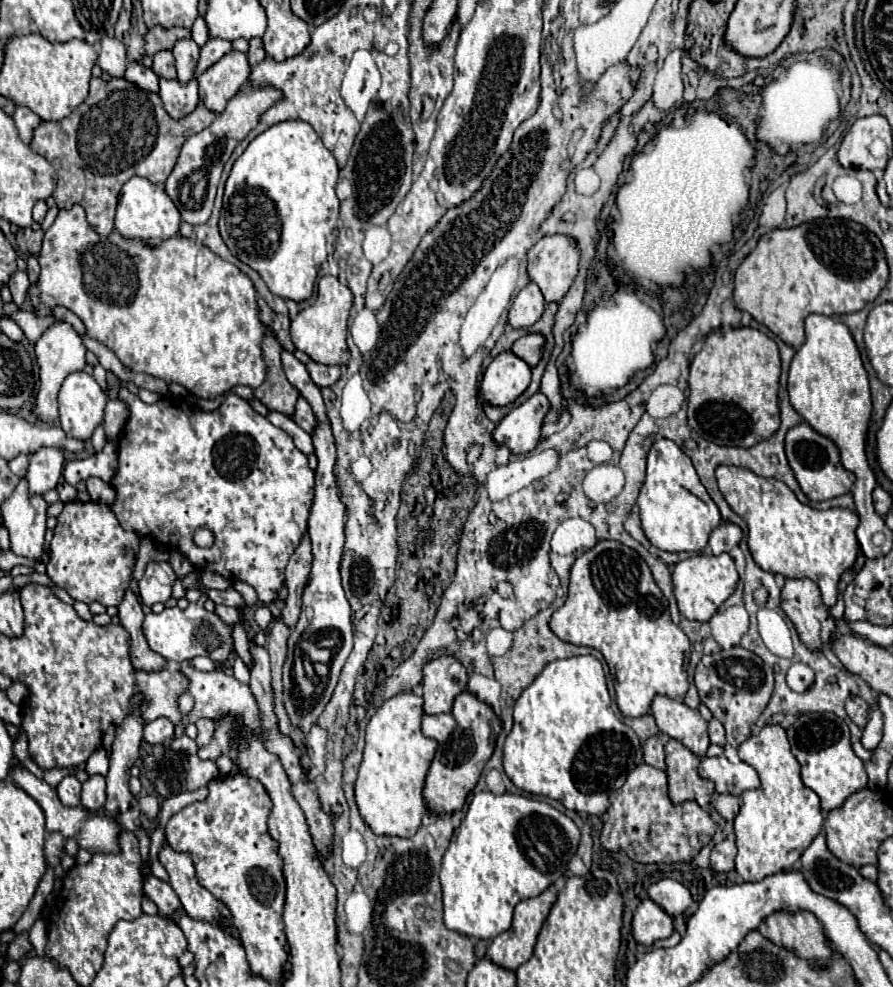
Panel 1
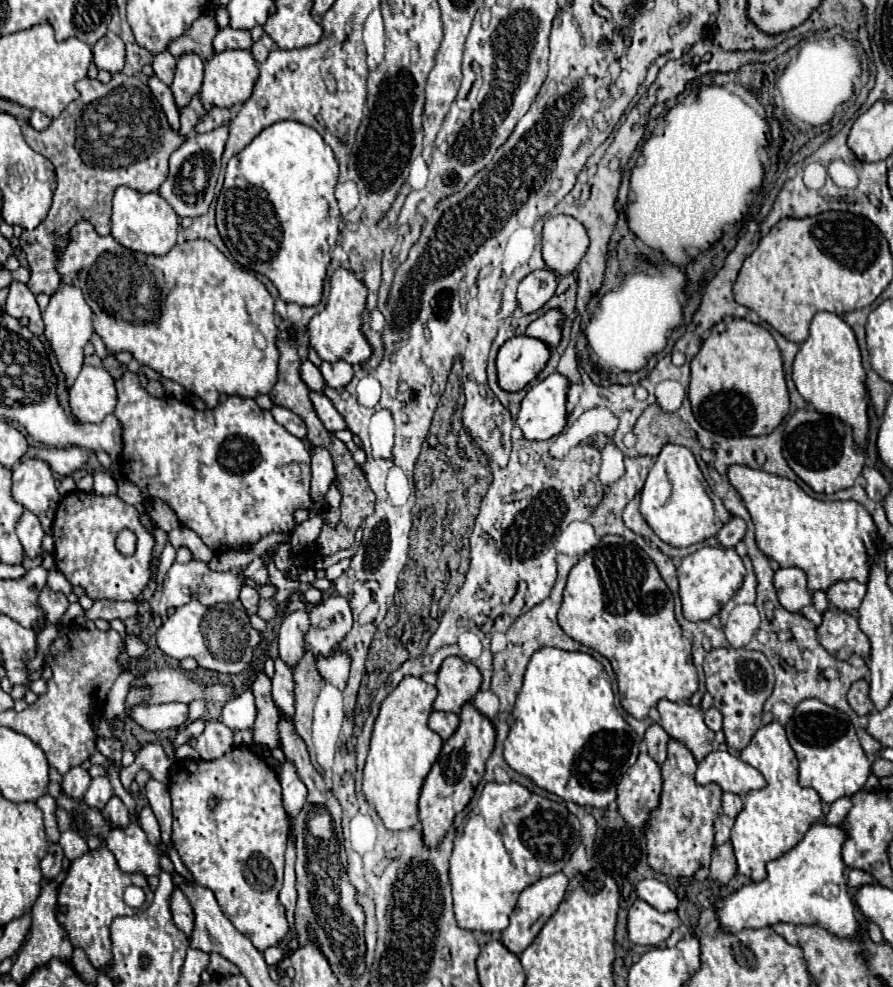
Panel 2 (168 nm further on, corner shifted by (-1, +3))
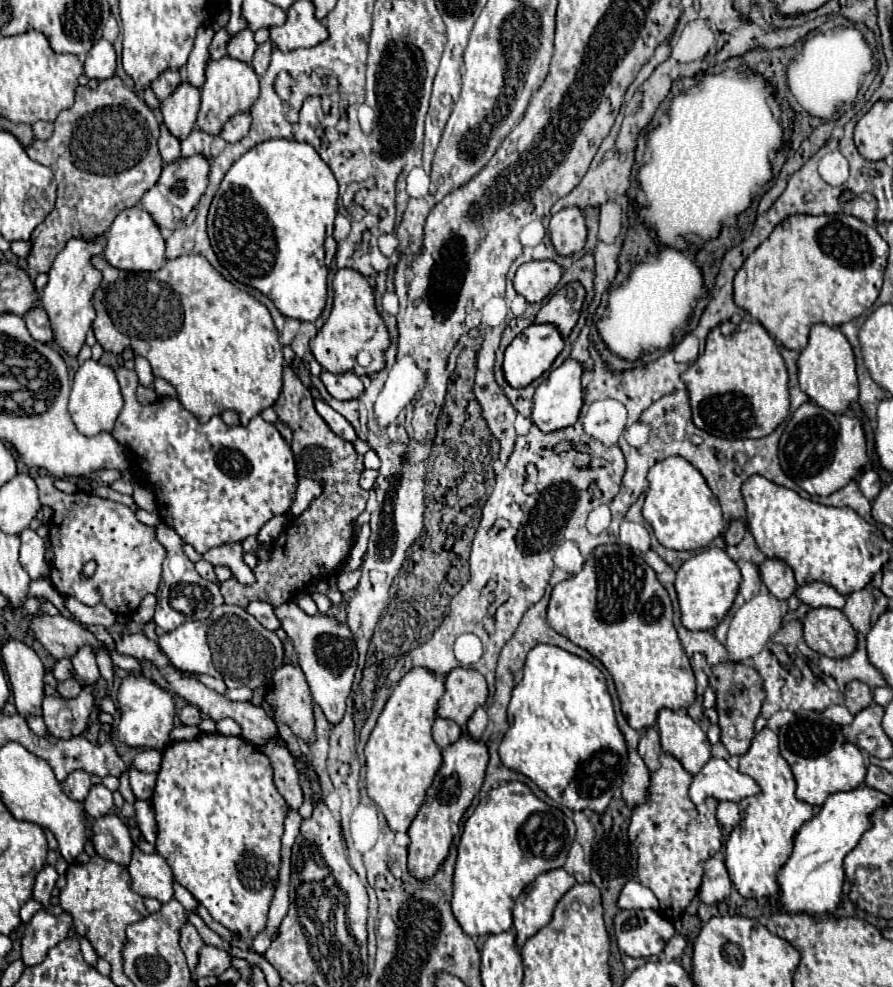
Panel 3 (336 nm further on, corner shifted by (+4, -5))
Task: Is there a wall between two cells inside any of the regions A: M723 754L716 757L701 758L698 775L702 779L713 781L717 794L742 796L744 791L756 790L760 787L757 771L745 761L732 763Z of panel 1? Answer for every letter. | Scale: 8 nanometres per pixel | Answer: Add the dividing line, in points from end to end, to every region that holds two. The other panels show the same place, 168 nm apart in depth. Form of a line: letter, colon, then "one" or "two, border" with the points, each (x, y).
A: one

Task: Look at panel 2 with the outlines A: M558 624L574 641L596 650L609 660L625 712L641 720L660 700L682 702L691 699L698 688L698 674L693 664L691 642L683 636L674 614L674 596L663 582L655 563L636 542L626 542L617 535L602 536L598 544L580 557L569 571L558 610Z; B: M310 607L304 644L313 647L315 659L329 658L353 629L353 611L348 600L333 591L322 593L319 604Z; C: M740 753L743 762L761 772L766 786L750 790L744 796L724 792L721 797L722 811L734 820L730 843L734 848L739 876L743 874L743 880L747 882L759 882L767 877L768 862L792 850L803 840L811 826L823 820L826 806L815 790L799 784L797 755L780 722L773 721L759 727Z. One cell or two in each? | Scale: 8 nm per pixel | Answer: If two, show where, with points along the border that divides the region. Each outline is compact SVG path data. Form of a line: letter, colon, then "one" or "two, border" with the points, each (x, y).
A: one
B: one
C: two, border (743, 796), (741, 799), (742, 807), (733, 819)

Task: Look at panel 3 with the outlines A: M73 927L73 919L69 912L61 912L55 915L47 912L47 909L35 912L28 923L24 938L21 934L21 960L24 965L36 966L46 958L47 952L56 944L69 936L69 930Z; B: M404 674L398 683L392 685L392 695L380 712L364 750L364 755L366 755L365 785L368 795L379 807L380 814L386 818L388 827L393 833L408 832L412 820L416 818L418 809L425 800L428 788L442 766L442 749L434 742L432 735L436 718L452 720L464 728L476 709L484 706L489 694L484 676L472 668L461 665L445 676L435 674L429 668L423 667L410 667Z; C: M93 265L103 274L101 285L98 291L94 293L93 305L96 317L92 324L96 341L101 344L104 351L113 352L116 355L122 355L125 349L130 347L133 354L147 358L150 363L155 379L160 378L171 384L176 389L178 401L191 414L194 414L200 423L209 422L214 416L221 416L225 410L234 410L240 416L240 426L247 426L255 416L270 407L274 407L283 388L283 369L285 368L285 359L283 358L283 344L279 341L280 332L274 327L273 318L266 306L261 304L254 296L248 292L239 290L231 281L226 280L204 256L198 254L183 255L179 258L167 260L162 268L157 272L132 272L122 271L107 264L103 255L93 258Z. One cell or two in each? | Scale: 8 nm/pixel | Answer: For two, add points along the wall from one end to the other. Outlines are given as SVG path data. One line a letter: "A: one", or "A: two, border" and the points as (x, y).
A: one
B: two, border (444, 676), (444, 691), (437, 703), (437, 716)
C: one

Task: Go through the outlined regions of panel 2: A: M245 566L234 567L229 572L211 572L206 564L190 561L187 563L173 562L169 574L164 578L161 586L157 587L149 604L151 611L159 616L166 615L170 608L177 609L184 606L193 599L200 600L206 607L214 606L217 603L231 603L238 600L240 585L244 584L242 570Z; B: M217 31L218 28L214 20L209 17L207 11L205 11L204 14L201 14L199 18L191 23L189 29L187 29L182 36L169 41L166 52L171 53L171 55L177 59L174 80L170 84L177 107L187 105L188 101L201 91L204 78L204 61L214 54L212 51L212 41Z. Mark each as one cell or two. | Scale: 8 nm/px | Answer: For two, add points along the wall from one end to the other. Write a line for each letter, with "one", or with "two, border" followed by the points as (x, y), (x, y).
A: one
B: two, border (176, 58), (186, 51), (194, 51), (203, 61)

